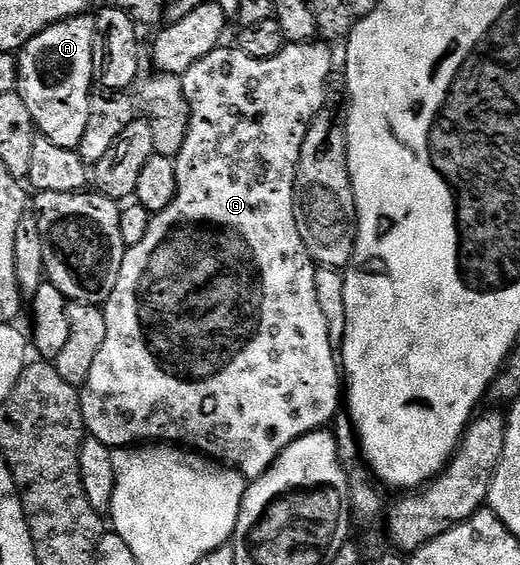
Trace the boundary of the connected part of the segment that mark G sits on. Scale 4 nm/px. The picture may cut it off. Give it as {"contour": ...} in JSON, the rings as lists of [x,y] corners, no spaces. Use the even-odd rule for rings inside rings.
{"contour":[[[311,40],[309,42],[291,42],[276,56],[268,60],[252,60],[244,56],[244,52],[237,48],[219,48],[213,50],[204,60],[192,64],[186,74],[181,75],[184,84],[184,96],[190,105],[190,123],[188,124],[188,136],[184,136],[184,148],[180,148],[177,158],[174,159],[176,168],[176,196],[164,212],[153,215],[148,224],[148,233],[144,235],[144,240],[140,244],[129,247],[124,256],[124,264],[120,264],[120,276],[116,276],[116,288],[112,288],[112,296],[104,304],[106,311],[106,323],[108,324],[108,333],[104,336],[104,345],[100,347],[100,353],[96,356],[96,361],[92,363],[92,372],[88,372],[88,380],[82,387],[80,393],[82,396],[82,415],[86,425],[87,435],[96,440],[100,440],[105,446],[111,448],[130,448],[135,444],[181,444],[207,458],[213,458],[216,462],[221,462],[223,466],[230,467],[231,470],[239,470],[243,478],[253,480],[264,476],[268,472],[271,464],[296,440],[300,440],[304,435],[311,434],[313,430],[320,430],[329,427],[335,421],[339,413],[338,401],[344,398],[344,378],[340,373],[340,362],[336,357],[336,347],[330,342],[328,336],[328,320],[324,320],[324,312],[320,312],[320,303],[316,300],[316,280],[314,272],[316,263],[311,258],[308,248],[304,248],[304,240],[300,240],[300,232],[296,228],[296,216],[294,215],[294,181],[296,180],[296,168],[300,160],[300,148],[304,144],[304,136],[312,124],[312,120],[322,111],[323,106],[327,105],[326,85],[330,82],[330,73],[334,70],[334,58],[330,55],[331,47],[321,40]]]}

